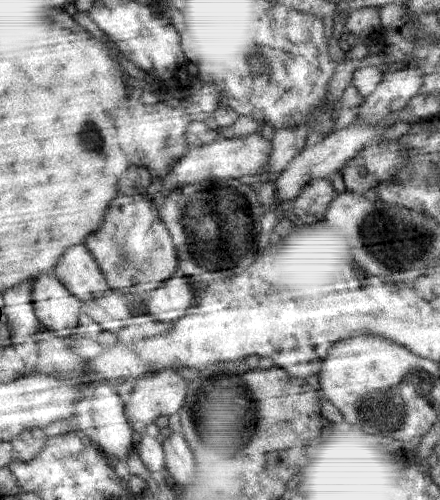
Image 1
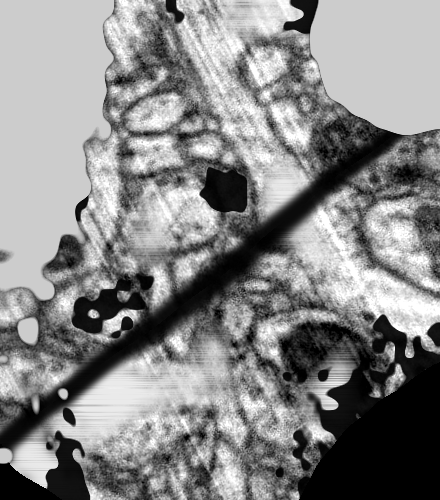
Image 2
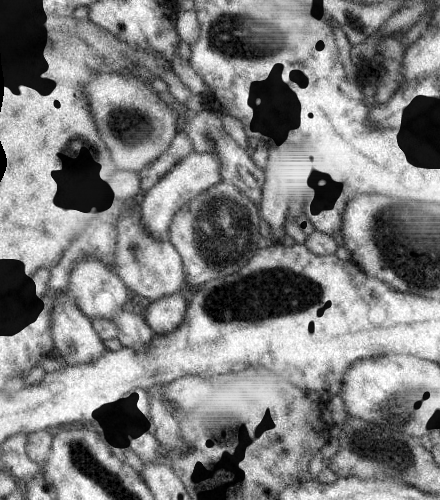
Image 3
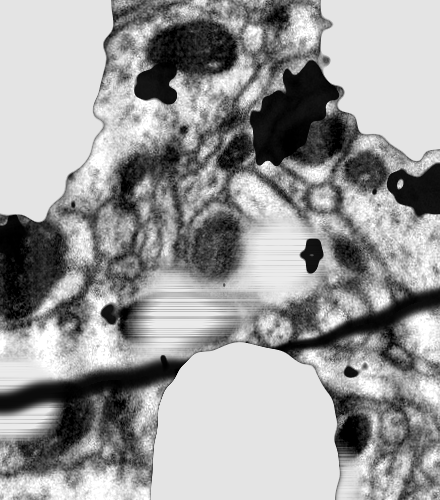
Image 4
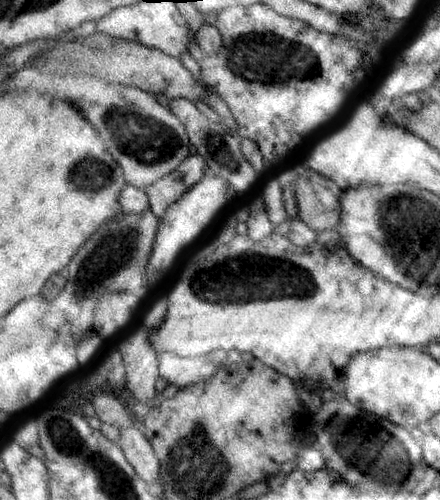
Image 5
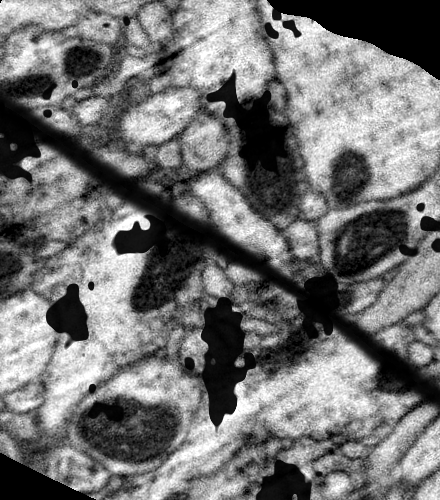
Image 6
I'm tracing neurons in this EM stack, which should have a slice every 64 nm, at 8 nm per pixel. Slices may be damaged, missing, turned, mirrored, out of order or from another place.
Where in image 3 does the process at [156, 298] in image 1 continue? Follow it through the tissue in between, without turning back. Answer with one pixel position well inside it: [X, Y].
[162, 317]

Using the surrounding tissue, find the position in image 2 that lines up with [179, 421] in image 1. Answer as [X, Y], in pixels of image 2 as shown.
[319, 114]

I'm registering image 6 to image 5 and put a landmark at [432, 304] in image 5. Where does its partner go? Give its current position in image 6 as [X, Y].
[71, 408]

